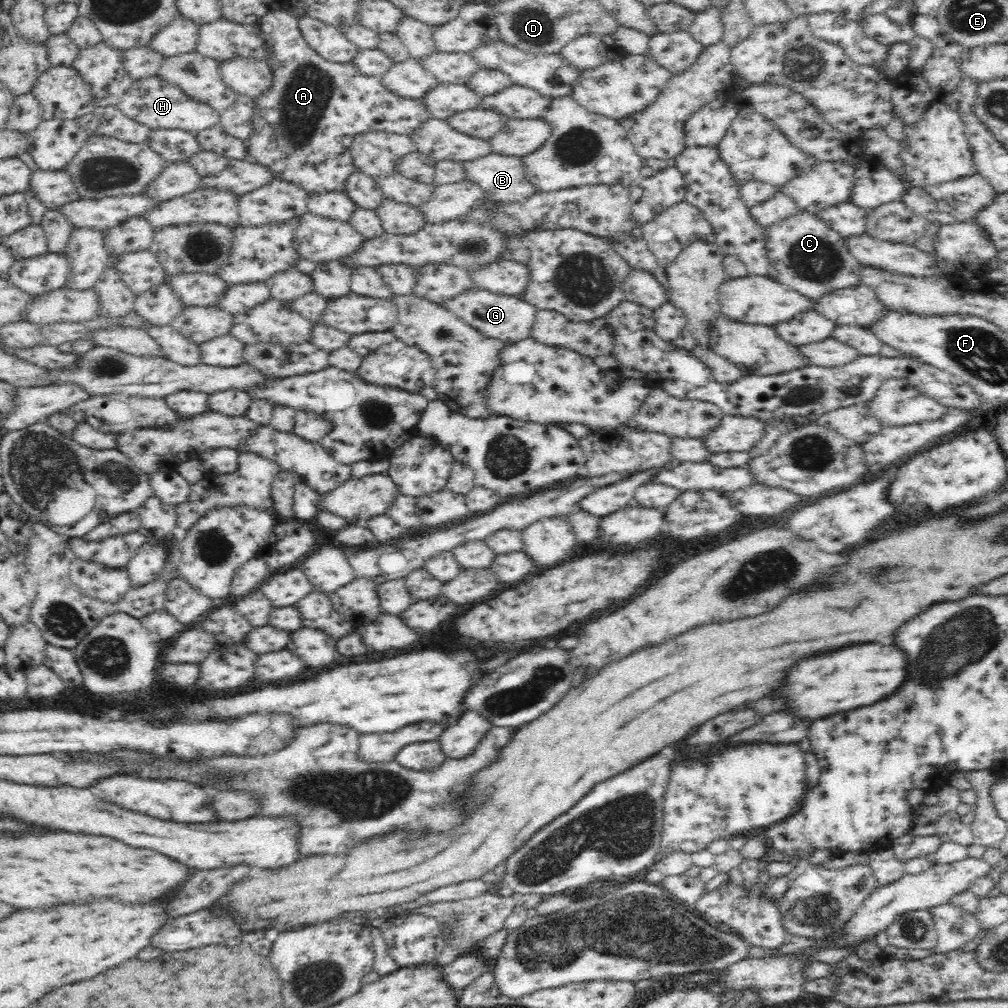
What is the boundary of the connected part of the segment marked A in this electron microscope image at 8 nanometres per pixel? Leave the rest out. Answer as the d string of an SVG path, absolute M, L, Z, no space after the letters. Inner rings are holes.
M278 10L269 11L254 23L264 39L265 60L272 71L272 84L253 98L256 112L250 118L251 134L246 141L250 153L244 160L265 166L273 173L273 179L297 184L307 194L341 192L348 176L357 171L350 154L352 140L357 135L372 130L410 135L431 116L422 99L391 93L379 77L362 75L352 62L334 63L322 58L306 43L298 29L298 19Z

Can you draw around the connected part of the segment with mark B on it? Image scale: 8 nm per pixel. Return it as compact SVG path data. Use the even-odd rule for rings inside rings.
M492 152L462 164L465 179L478 186L490 202L524 201L538 192L527 180L520 157Z

